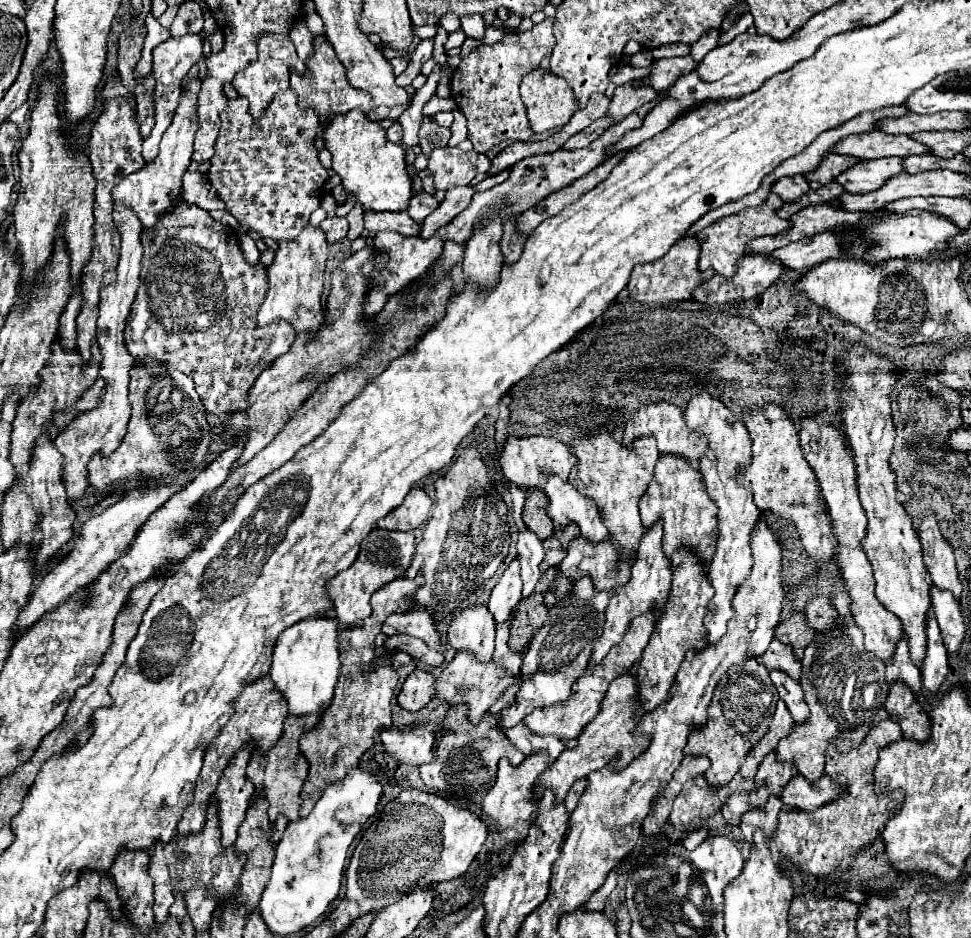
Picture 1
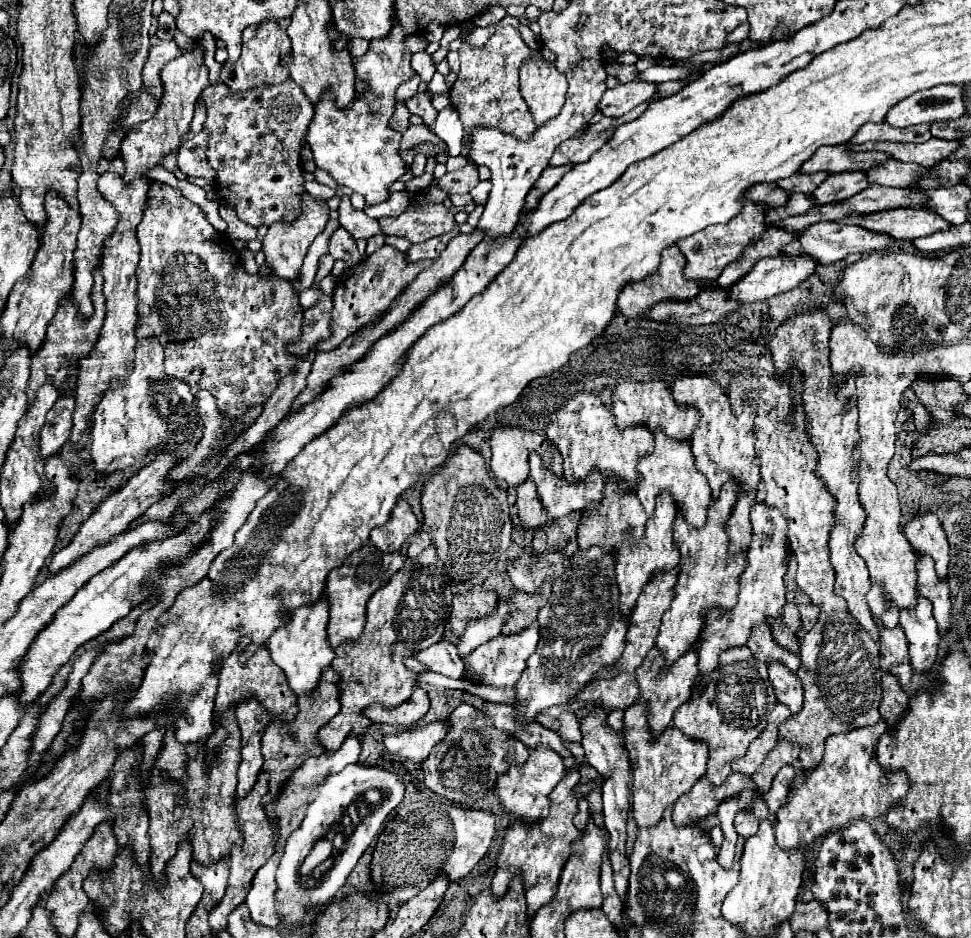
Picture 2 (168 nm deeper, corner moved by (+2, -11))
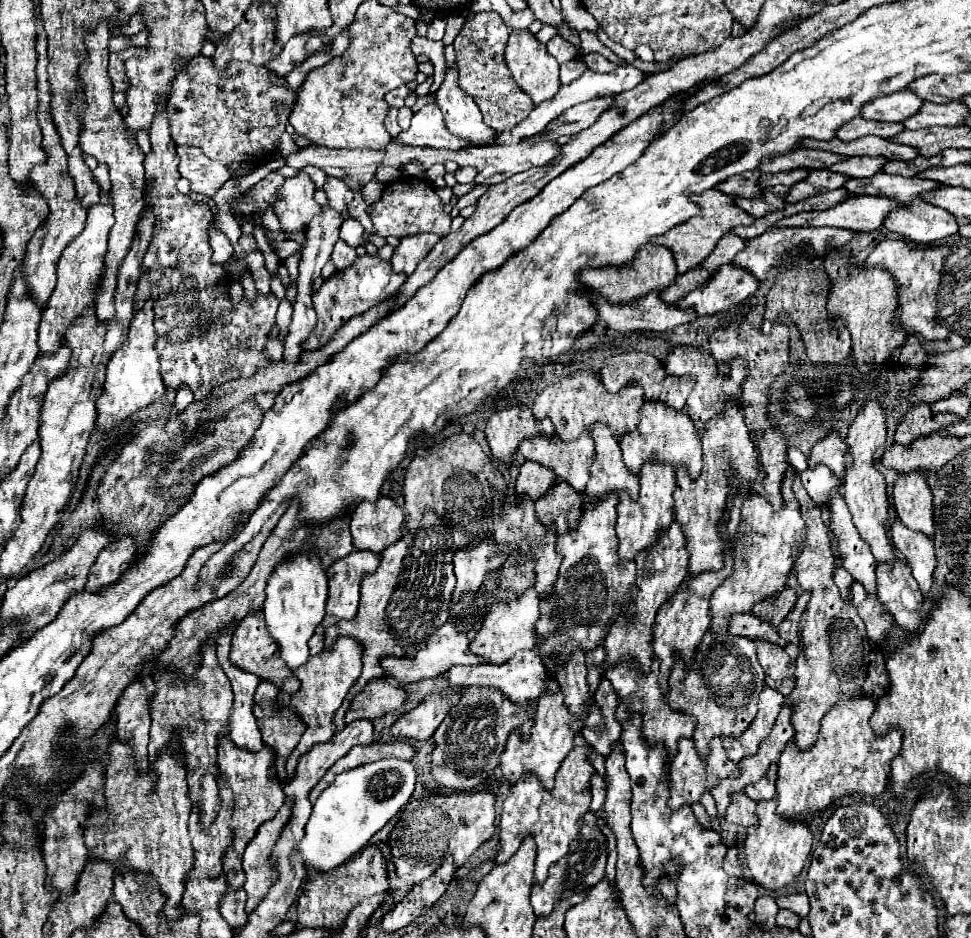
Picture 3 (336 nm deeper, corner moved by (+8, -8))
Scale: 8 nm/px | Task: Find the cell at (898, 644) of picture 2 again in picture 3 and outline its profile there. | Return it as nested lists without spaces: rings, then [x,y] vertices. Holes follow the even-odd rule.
[[[853,581],[851,585],[851,601],[867,627],[867,637],[875,643],[883,643],[885,633],[891,629],[893,623],[893,617],[887,613],[887,607],[875,595],[869,595],[865,587],[857,581]]]

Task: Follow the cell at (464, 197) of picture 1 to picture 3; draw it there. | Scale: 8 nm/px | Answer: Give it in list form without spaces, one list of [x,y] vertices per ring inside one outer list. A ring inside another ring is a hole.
[[[415,235],[415,237],[403,237],[399,247],[395,247],[395,253],[391,257],[391,265],[395,271],[411,275],[415,271],[415,265],[419,265],[419,261],[423,257],[427,257],[427,253],[431,251],[433,243],[437,243],[437,237],[433,239],[433,235],[429,237],[431,245],[423,245],[423,235]]]

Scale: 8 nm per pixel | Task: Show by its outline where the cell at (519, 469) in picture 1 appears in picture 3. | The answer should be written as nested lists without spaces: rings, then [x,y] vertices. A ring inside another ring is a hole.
[[[507,407],[495,411],[485,427],[485,435],[495,459],[511,465],[519,441],[545,431],[545,423],[537,421],[529,407]]]

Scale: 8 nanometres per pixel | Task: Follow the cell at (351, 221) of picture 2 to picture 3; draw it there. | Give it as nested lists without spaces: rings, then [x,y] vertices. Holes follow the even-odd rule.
[[[327,177],[325,185],[323,185],[323,191],[329,197],[329,205],[337,211],[345,211],[347,203],[353,199],[351,189],[347,189],[347,185],[343,185],[339,181],[339,177]]]

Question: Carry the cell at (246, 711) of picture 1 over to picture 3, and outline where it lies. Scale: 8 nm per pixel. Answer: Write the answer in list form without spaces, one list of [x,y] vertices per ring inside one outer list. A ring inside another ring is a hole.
[[[245,617],[233,635],[233,647],[231,647],[231,663],[239,665],[241,669],[261,677],[261,679],[269,679],[271,683],[275,683],[281,691],[293,695],[299,689],[299,679],[293,675],[293,671],[287,667],[287,663],[279,657],[279,647],[275,645],[275,639],[269,635],[265,619],[257,617]]]

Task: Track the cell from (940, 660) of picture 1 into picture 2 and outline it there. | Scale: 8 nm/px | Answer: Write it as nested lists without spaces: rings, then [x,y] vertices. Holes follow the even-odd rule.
[[[919,596],[919,604],[911,612],[901,612],[899,624],[909,638],[909,658],[915,672],[929,672],[937,660],[937,648],[941,636],[937,634],[937,624],[931,614],[929,600]]]

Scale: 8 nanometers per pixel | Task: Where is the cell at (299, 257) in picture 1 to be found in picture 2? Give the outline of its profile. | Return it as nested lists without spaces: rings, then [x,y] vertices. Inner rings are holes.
[[[305,194],[303,196],[303,204],[301,204],[303,212],[301,216],[289,224],[289,226],[283,226],[283,224],[271,224],[269,226],[269,232],[263,240],[263,254],[265,254],[265,262],[269,264],[269,278],[281,278],[281,280],[297,280],[299,274],[301,274],[301,266],[303,266],[303,258],[311,246],[311,242],[325,230],[325,224],[329,220],[329,206],[323,202],[319,204],[313,196]]]

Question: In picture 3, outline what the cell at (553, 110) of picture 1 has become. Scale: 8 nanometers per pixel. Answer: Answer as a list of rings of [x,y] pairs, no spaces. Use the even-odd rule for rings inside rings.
[[[513,29],[509,33],[509,41],[507,41],[507,49],[505,49],[505,61],[507,61],[511,75],[515,77],[517,85],[535,101],[535,105],[539,105],[545,99],[551,99],[559,91],[559,87],[561,87],[559,63],[555,57],[551,57],[547,53],[547,47],[543,43],[539,43],[529,29]]]

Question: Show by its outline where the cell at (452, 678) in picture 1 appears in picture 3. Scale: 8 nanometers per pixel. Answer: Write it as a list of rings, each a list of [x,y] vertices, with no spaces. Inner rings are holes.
[[[529,587],[515,599],[495,599],[495,603],[489,607],[487,621],[483,621],[483,627],[479,629],[475,641],[471,643],[471,651],[483,655],[493,665],[501,665],[507,659],[511,659],[517,651],[535,647],[537,621],[539,621],[539,601],[537,601],[537,591],[533,587]]]

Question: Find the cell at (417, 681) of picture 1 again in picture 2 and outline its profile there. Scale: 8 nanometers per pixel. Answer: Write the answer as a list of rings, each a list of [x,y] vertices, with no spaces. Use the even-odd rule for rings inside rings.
[[[415,688],[413,696],[409,696],[407,702],[401,706],[395,706],[393,710],[381,708],[381,704],[371,704],[365,708],[365,716],[369,716],[373,722],[385,722],[385,724],[403,724],[409,726],[417,720],[421,720],[429,710],[429,696],[423,688]]]

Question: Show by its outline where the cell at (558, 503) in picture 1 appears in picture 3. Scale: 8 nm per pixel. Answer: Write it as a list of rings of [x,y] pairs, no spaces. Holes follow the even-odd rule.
[[[589,431],[575,441],[559,441],[557,435],[533,435],[519,443],[519,451],[527,459],[553,469],[557,481],[567,481],[579,493],[589,481],[589,467],[595,459],[595,445]]]

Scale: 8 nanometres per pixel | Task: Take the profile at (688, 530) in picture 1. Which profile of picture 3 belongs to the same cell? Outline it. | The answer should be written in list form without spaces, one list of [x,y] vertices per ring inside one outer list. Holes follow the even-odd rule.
[[[643,401],[643,409],[639,413],[639,425],[631,433],[623,433],[621,437],[621,451],[623,461],[627,469],[633,473],[639,473],[641,465],[645,461],[653,463],[669,463],[675,469],[681,465],[687,465],[691,477],[699,477],[699,471],[703,467],[701,461],[701,437],[695,429],[689,413],[685,409],[671,409],[669,405],[663,405],[661,401]]]

